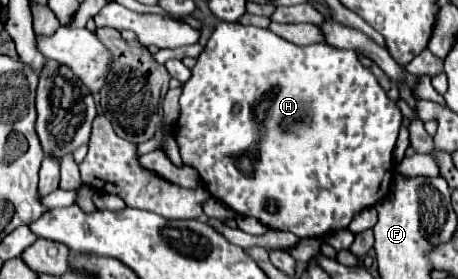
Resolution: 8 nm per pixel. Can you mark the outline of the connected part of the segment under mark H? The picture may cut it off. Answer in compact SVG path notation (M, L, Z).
M220 22L214 28L202 54L198 56L196 66L192 68L190 80L184 84L180 106L182 106L182 112L176 122L174 138L180 148L182 162L198 172L202 186L210 192L210 196L224 202L236 214L252 216L272 230L288 230L288 232L296 234L298 238L308 238L308 236L322 238L332 230L348 228L348 224L352 222L352 218L358 212L380 202L390 190L392 162L394 162L392 152L394 152L394 144L396 144L398 130L402 124L402 114L400 114L400 108L396 106L396 102L392 102L386 96L386 92L382 90L382 86L374 78L374 74L368 68L364 68L360 64L358 56L350 50L330 48L328 44L294 46L292 42L286 42L284 38L280 38L274 32L264 30L264 28L244 26L240 22L234 22L234 24Z

